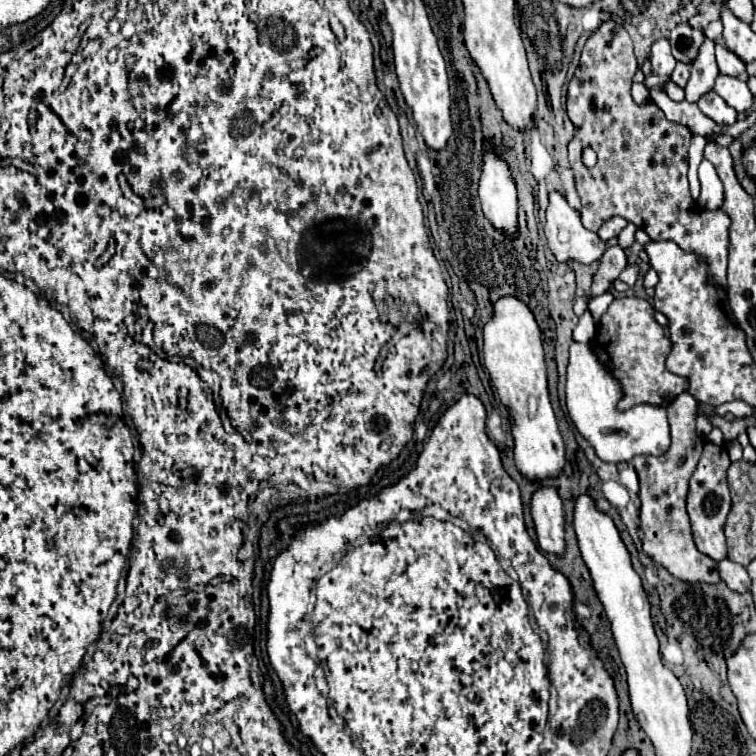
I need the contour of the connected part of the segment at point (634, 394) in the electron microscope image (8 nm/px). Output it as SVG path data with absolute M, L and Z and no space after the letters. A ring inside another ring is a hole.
M639 297L615 299L609 305L609 309L601 315L597 333L591 339L591 345L599 361L605 367L609 367L611 375L621 385L623 395L617 403L619 411L627 411L639 403L667 407L669 401L673 401L675 397L689 389L689 381L685 381L685 377L677 377L675 373L669 373L669 369L665 367L665 359L673 345L665 335L665 329L655 321L655 313L657 311L647 299Z

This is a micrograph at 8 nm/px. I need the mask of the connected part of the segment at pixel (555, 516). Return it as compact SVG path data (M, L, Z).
M543 485L531 497L531 515L537 529L537 543L547 553L561 553L565 549L565 517L563 503L555 487Z

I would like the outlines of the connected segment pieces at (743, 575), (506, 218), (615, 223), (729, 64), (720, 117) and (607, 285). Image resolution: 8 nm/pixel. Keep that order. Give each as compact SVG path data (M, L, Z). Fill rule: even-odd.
M723 559L719 563L719 575L721 575L721 579L727 583L727 587L731 591L745 593L751 587L751 577L747 575L747 569L743 565L739 565L739 563L729 561L729 559Z
M493 151L483 157L483 175L479 181L479 197L487 219L509 237L517 235L517 193L505 161Z
M611 217L609 221L605 221L605 225L599 229L597 235L599 235L603 241L609 241L609 239L613 239L615 235L619 235L625 227L627 227L627 221L625 221L623 217Z
M717 43L715 45L715 57L717 57L717 65L719 65L719 71L723 75L733 75L741 81L747 81L747 71L745 71L745 61L741 61L741 57L737 57L733 51L725 49L723 43Z
M715 91L705 93L699 101L697 101L699 109L711 117L715 123L719 125L731 125L737 119L737 111L729 109L729 105L725 105L725 101L721 101L721 97Z
M615 245L615 247L609 247L601 261L599 261L599 269L595 271L593 275L593 283L591 283L591 295L589 299L597 297L597 295L603 295L605 291L609 291L613 287L613 283L619 279L621 271L627 267L627 255L625 251Z

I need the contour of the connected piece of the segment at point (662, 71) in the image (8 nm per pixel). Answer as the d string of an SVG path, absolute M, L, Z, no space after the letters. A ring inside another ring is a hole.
M659 39L659 41L653 43L649 61L651 61L653 69L645 77L645 85L647 85L647 89L655 89L655 87L663 89L665 83L671 79L671 73L673 73L675 65L677 65L675 57L671 55L671 47L669 47L667 39Z

